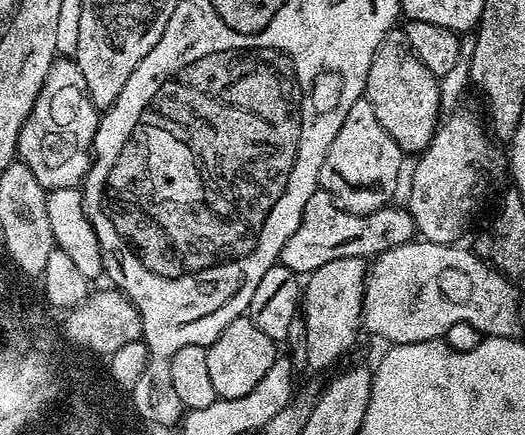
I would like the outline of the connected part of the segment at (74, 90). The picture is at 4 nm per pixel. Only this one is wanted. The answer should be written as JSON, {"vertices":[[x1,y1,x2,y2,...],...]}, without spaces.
{"vertices":[[55,60,54,66,48,71,48,79,44,79,34,112,28,115,21,127,17,154,47,191,77,188,85,180,92,164,88,144,93,142,99,120,100,110,90,98,77,61]]}

